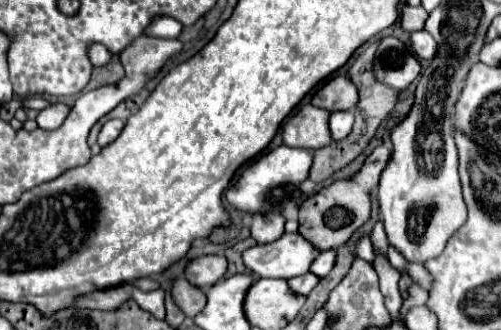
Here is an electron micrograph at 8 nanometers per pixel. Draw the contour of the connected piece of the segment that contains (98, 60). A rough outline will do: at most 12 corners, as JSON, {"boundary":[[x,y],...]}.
{"boundary":[[102,45],[88,51],[92,65],[108,65],[112,53]]}

